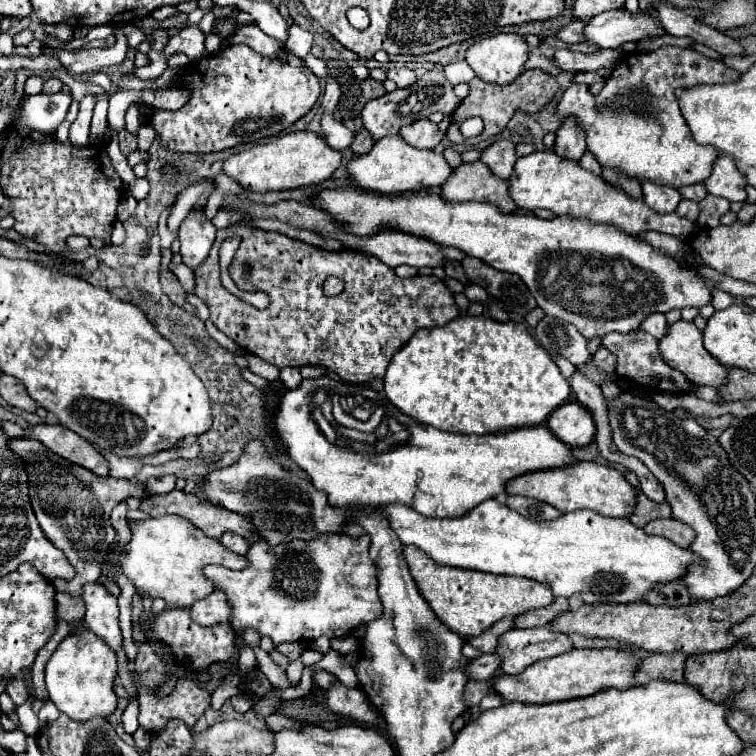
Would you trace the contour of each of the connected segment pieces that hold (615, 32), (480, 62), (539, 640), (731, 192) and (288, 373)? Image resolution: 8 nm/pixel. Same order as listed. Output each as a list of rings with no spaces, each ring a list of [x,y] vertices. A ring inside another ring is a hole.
[[[626,9],[598,13],[590,19],[590,23],[584,25],[584,41],[610,49],[618,49],[626,41],[658,37],[664,33],[662,23],[658,23],[654,17],[644,13],[632,15]]]
[[[498,33],[474,43],[466,61],[474,73],[488,83],[512,83],[528,59],[528,45],[516,33]]]
[[[548,627],[510,629],[498,639],[496,655],[502,657],[500,669],[508,675],[516,675],[536,661],[562,655],[570,649],[570,637],[554,633]]]
[[[720,155],[714,161],[712,175],[704,181],[706,193],[732,201],[746,201],[746,177],[736,169],[732,157]]]
[[[284,367],[284,369],[280,369],[280,381],[282,381],[288,389],[294,389],[294,387],[300,385],[302,375],[300,375],[300,371],[298,371],[296,367]]]

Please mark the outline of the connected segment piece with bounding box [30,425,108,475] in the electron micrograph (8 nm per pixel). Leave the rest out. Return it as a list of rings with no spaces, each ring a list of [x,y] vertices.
[[[36,425],[30,437],[38,439],[52,453],[68,459],[70,463],[86,467],[96,475],[108,475],[108,463],[92,447],[92,443],[84,441],[84,437],[80,437],[78,433],[72,433],[62,425]]]

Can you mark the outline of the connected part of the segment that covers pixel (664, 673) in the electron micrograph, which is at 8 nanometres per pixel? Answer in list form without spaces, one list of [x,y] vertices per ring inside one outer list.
[[[650,653],[642,659],[634,673],[636,685],[646,685],[652,679],[684,681],[684,653]]]

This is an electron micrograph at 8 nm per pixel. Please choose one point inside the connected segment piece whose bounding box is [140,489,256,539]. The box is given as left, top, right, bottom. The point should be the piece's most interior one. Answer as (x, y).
(214, 521)

